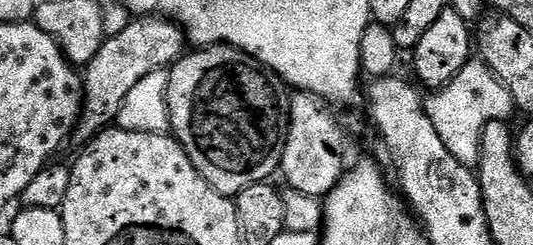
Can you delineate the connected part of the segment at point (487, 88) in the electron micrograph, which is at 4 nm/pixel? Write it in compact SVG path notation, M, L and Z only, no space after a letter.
M469 61L446 86L433 90L423 100L426 113L447 149L462 163L475 168L480 161L482 129L495 119L507 120L514 111L512 95L485 63Z

